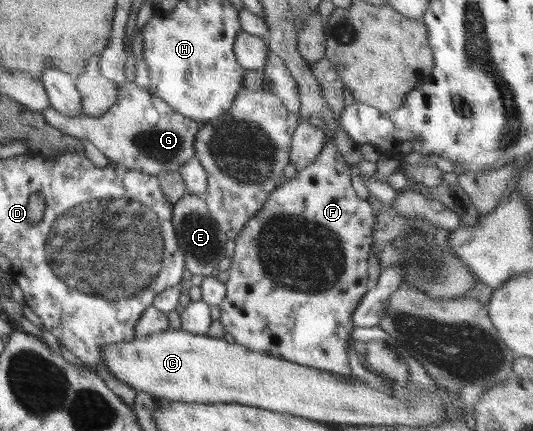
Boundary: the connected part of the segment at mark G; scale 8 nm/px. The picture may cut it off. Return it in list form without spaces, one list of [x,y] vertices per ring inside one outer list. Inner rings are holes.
[[[125,82],[119,86],[117,102],[99,116],[65,116],[50,105],[41,112],[48,125],[68,136],[90,142],[109,160],[114,160],[128,169],[155,176],[164,170],[176,172],[188,159],[195,157],[196,133],[202,126],[199,120],[190,119],[174,111],[148,88],[138,87],[134,82]]]

